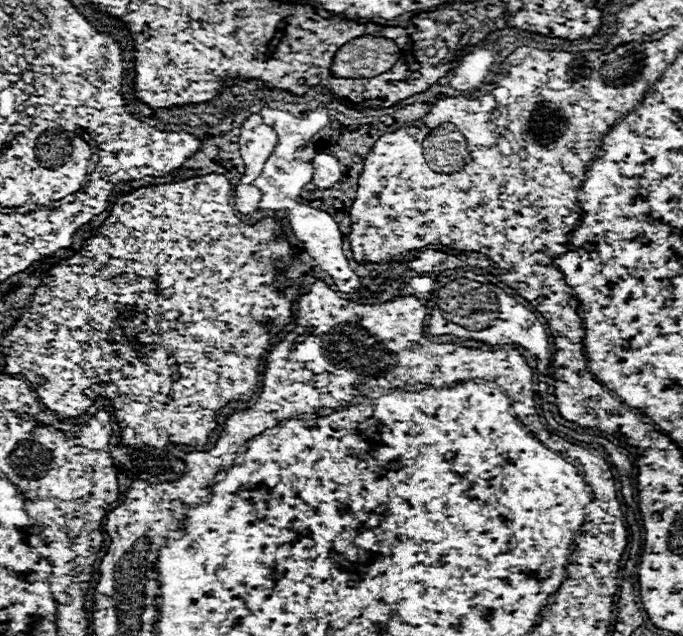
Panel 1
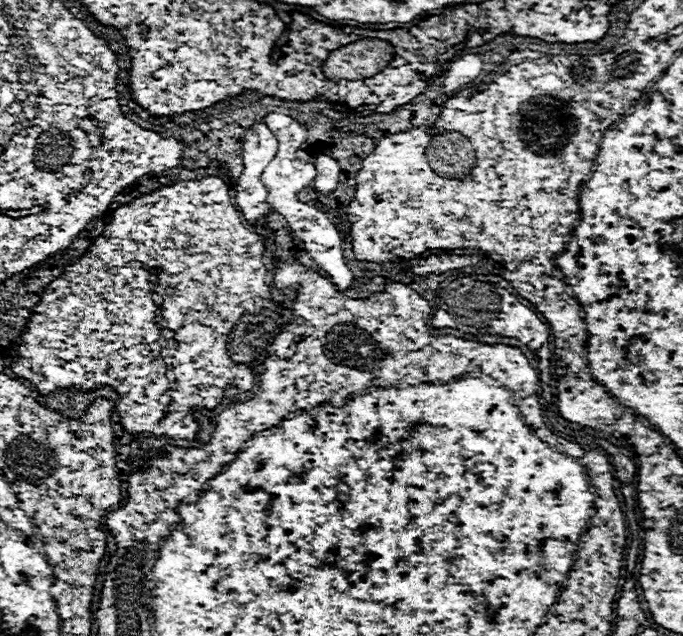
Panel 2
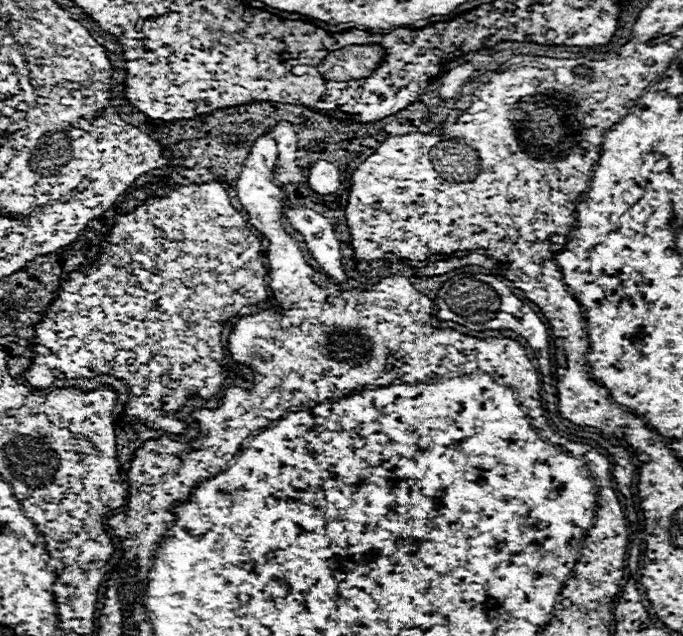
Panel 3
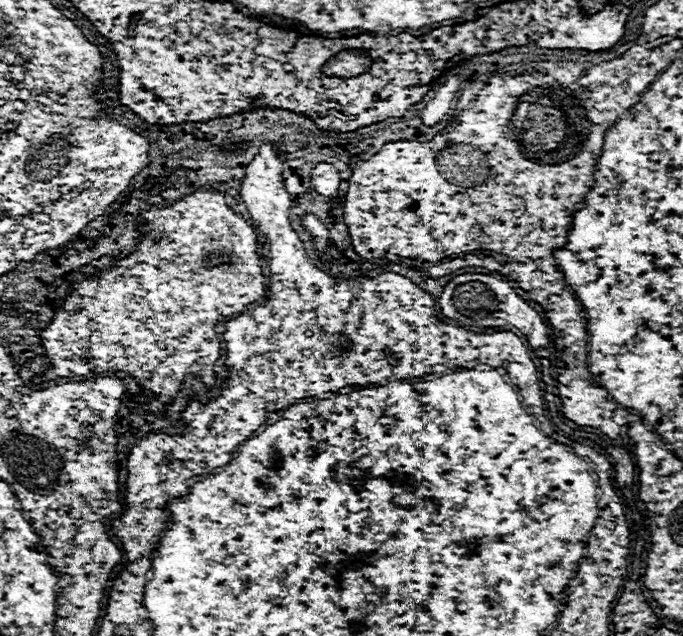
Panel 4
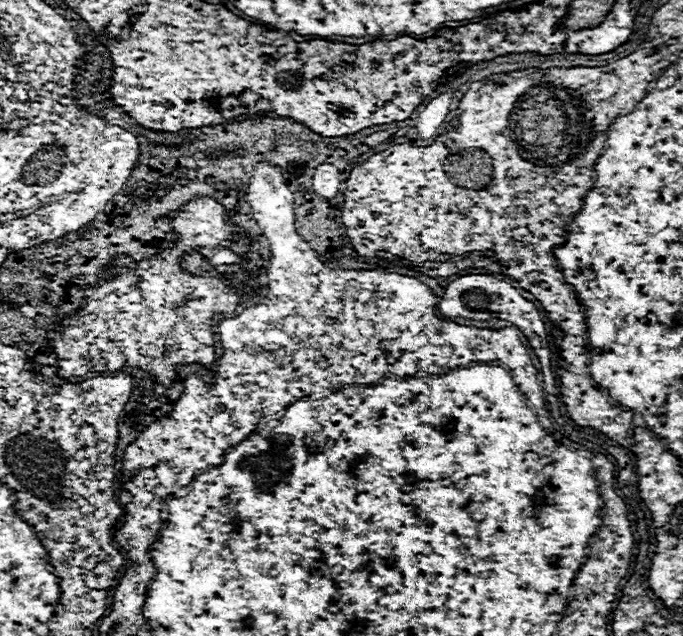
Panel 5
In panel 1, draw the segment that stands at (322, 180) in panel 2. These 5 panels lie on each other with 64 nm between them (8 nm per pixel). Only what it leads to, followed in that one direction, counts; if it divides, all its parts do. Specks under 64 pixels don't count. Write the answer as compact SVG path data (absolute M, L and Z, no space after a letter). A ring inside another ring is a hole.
M320 152L314 160L314 178L312 182L318 186L318 188L332 188L336 182L342 180L342 168L340 168L340 162L330 156L330 154L324 154Z

